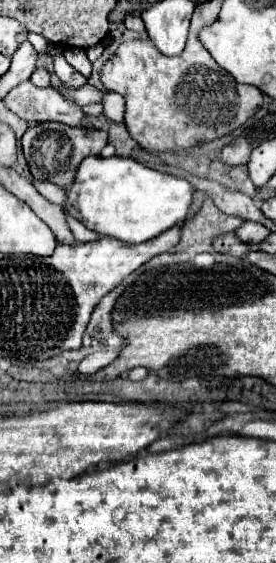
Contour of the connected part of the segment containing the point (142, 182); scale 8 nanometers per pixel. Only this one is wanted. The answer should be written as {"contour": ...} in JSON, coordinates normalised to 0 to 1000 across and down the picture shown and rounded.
{"contour":[[[312,279],[268,329],[239,339],[246,375],[319,407],[449,428],[464,435],[522,432],[580,414],[659,400],[703,357],[710,336],[659,314],[580,307],[464,279]]]}

